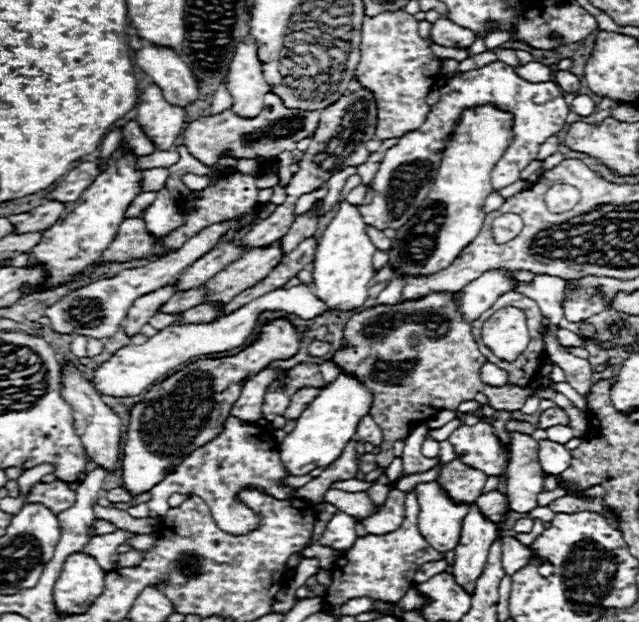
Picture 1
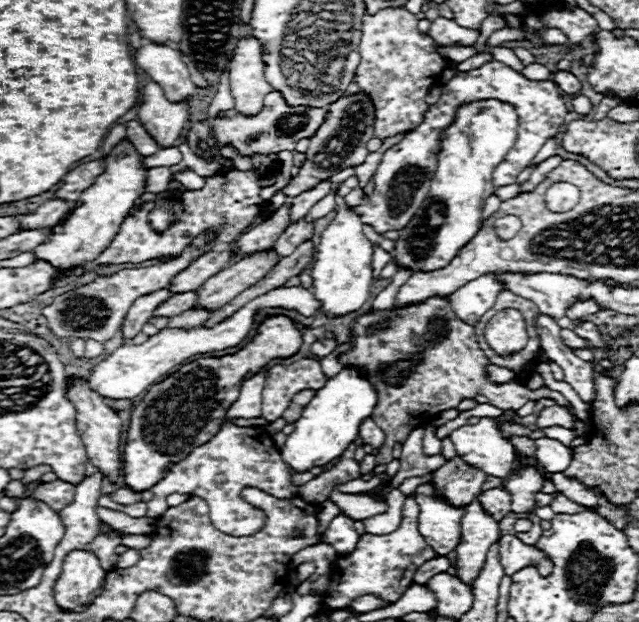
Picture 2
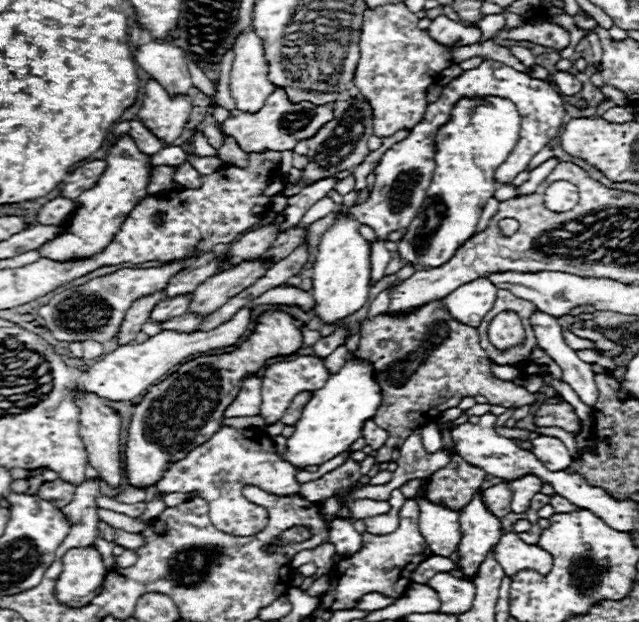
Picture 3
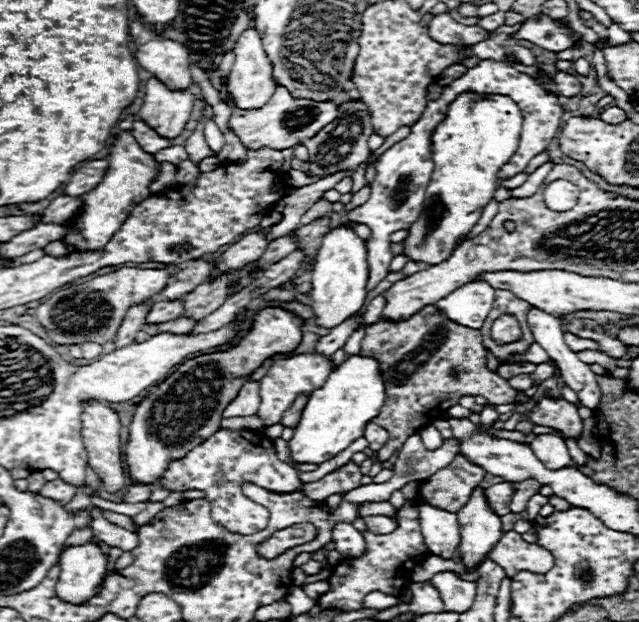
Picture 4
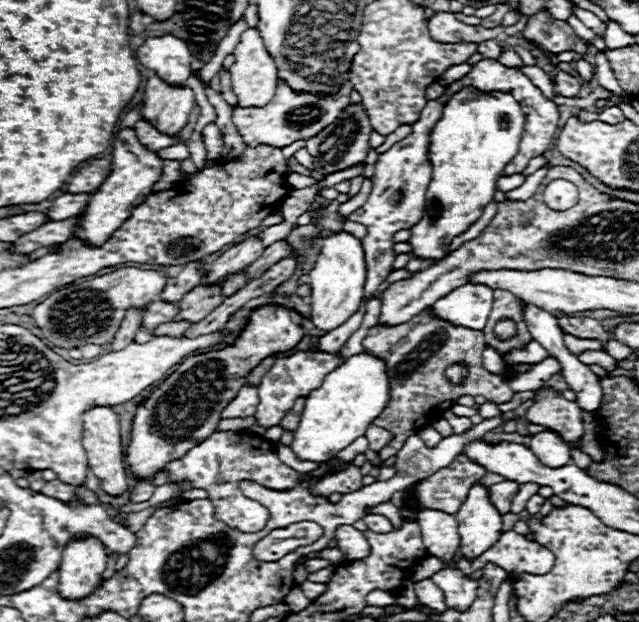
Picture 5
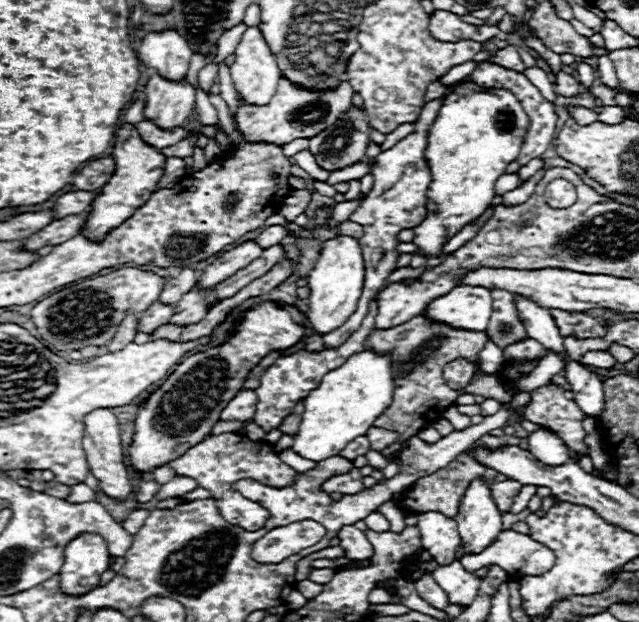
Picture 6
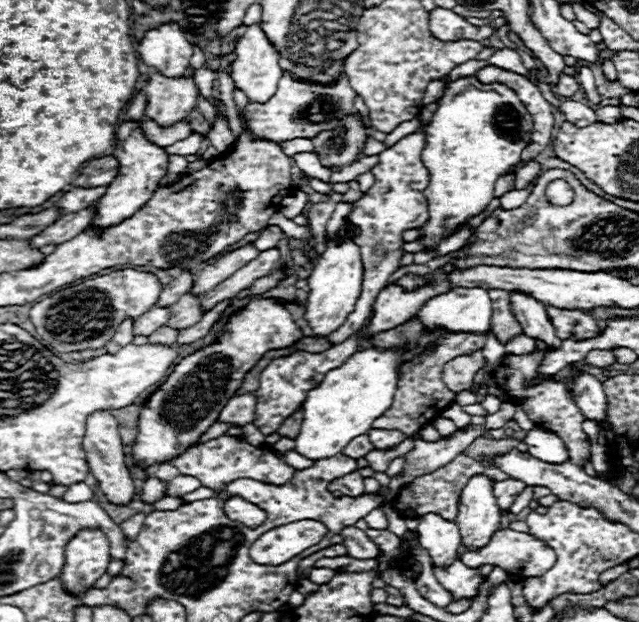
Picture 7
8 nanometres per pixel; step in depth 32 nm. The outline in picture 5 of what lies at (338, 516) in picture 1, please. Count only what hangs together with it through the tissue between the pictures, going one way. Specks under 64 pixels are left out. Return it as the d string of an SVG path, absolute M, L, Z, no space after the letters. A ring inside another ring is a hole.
M350 524L338 526L338 530L334 532L334 540L338 542L338 548L342 550L346 560L350 560L350 556L364 558L364 556L370 554L370 548L368 548L368 542L366 542L364 534Z

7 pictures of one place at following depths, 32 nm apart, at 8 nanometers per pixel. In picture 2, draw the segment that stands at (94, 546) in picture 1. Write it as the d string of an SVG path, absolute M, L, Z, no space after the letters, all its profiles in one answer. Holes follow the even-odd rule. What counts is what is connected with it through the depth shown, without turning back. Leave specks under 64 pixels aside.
M114 530L112 534L100 534L100 536L96 536L96 538L90 542L90 546L86 546L86 550L94 552L94 554L98 556L102 568L104 568L106 572L110 572L110 570L116 568L118 558L114 558L114 548L116 548L120 542L122 542L122 532Z

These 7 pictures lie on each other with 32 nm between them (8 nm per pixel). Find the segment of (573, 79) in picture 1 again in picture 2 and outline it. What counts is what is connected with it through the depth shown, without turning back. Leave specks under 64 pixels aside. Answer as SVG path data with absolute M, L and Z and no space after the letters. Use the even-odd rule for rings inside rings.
M556 72L554 76L552 76L552 82L554 84L558 84L558 88L562 90L562 92L566 92L566 94L576 94L580 88L582 88L582 84L580 84L580 80L574 76L574 74L570 74L570 72Z

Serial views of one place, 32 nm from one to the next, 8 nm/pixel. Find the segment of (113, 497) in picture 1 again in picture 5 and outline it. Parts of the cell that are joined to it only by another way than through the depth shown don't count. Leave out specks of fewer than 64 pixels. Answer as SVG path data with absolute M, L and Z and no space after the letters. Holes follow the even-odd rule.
M138 482L138 484L132 486L130 492L128 492L128 494L130 494L130 502L146 502L146 500L150 500L152 492L154 492L152 482Z

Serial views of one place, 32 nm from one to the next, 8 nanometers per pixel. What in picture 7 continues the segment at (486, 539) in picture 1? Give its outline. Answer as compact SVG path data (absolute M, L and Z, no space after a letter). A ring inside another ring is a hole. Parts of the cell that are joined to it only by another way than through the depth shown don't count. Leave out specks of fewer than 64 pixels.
M484 474L474 476L460 496L460 510L456 524L462 530L462 546L478 550L490 542L490 536L500 530L502 510L492 494L492 480Z

